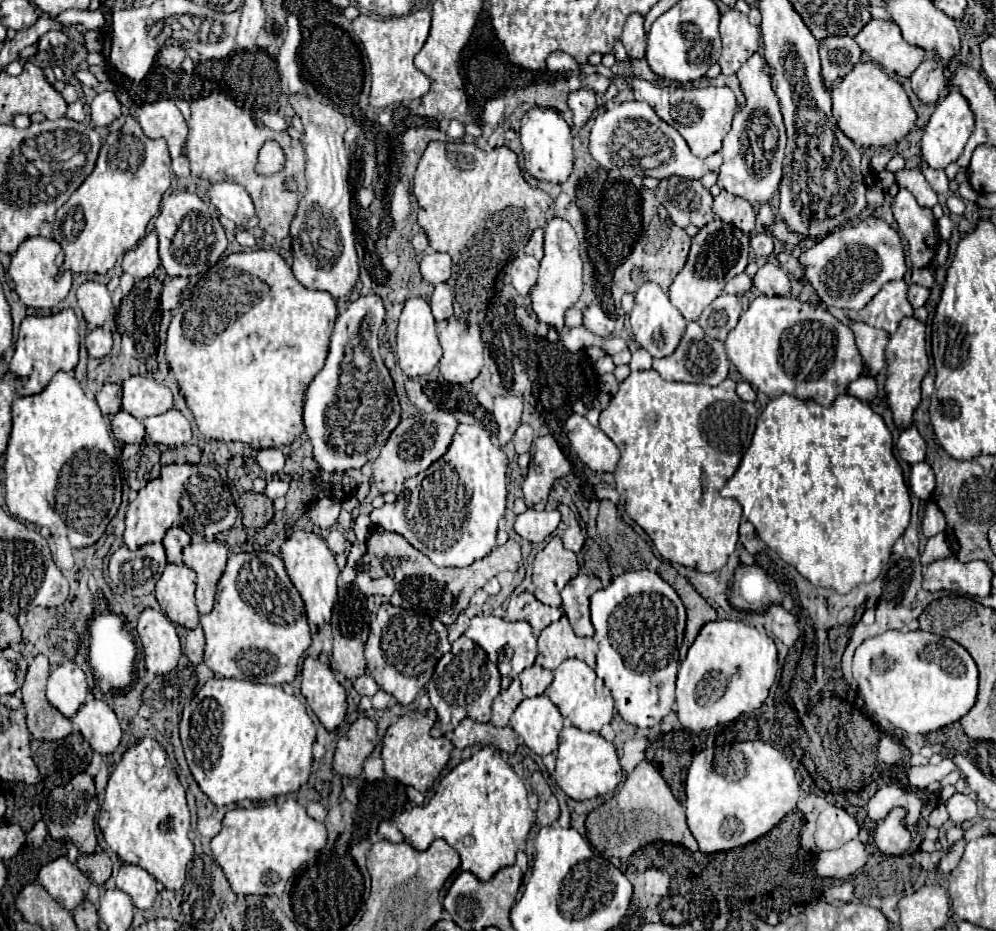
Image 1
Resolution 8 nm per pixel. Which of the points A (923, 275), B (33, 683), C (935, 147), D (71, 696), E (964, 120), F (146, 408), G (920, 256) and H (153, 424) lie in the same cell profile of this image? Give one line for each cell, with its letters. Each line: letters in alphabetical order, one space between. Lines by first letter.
A
B
C E
D
F
G
H

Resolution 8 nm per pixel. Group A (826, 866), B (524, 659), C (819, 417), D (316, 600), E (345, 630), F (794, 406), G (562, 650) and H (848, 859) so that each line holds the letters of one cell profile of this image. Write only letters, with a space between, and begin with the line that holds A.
A H
B
C F
D
E
G

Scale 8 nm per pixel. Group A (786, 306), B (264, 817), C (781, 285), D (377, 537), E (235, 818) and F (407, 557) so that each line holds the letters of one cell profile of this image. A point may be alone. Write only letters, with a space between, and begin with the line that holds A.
A
B E
C
D F

